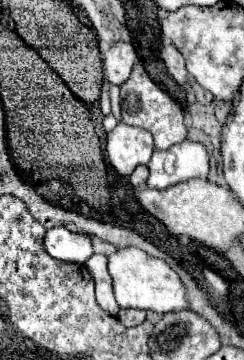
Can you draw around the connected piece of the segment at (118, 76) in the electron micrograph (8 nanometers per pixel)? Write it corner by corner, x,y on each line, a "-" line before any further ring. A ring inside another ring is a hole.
116,42
112,48
104,54
104,76
110,84
122,84
128,80
130,70
136,62
136,50
130,42

